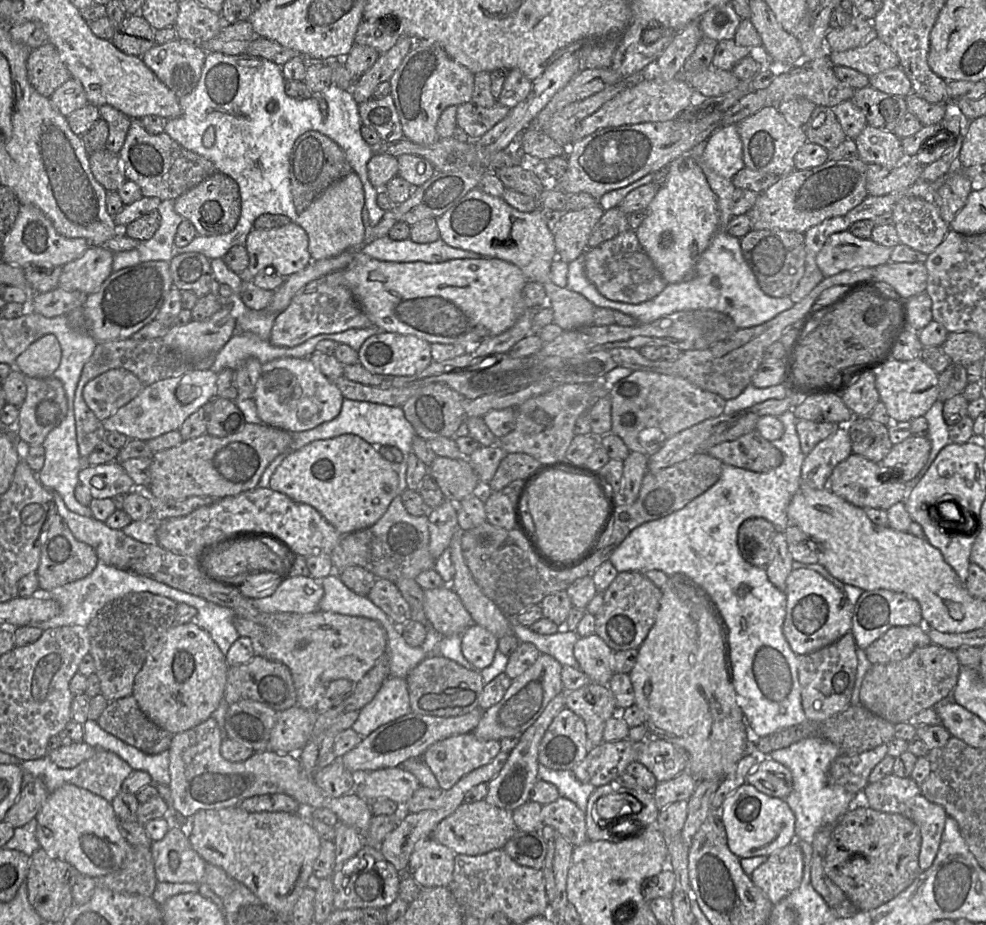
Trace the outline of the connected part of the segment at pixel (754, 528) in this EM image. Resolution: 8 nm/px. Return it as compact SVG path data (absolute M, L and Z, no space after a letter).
M749 518L742 522L737 544L743 559L755 567L766 569L776 531L776 527L764 518Z

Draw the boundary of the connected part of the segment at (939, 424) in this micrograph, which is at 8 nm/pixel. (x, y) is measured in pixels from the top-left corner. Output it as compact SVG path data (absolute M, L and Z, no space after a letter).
M936 401L932 407L924 415L928 422L928 435L927 438L931 443L931 450L929 458L918 473L918 475L911 481L905 482L907 487L907 494L911 491L916 484L921 480L927 472L938 453L950 443L949 440L949 426L946 424L943 417L944 402Z

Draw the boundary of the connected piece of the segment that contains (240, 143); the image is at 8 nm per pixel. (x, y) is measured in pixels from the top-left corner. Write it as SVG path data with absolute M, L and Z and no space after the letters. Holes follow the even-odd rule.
M207 52L196 87L191 93L178 98L181 115L168 119L164 132L185 149L211 161L218 171L237 182L241 196L241 214L231 232L216 236L196 235L187 246L174 245L172 256L198 252L210 260L223 258L233 246L245 245L248 234L254 228L254 221L265 213L284 215L291 222L296 223L299 214L295 209L291 193L290 153L296 139L310 130L318 131L335 141L345 152L352 171L359 176L365 195L362 220L366 230L377 225L384 216L385 211L377 204L379 189L372 185L367 172L367 164L374 150L361 135L362 121L352 91L331 84L321 92L313 93L313 96L307 99L294 99L286 94L285 81L281 66L263 57L250 56L246 53L225 55L219 52ZM324 102L327 104L327 110L322 111L320 106ZM210 127L214 128L215 143L208 148L203 145L203 135Z

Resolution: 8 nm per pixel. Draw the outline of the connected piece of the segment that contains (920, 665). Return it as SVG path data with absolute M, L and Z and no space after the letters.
M931 643L916 649L903 660L872 665L861 684L860 705L892 724L912 722L918 713L934 708L939 701L951 696L960 668L952 650Z

